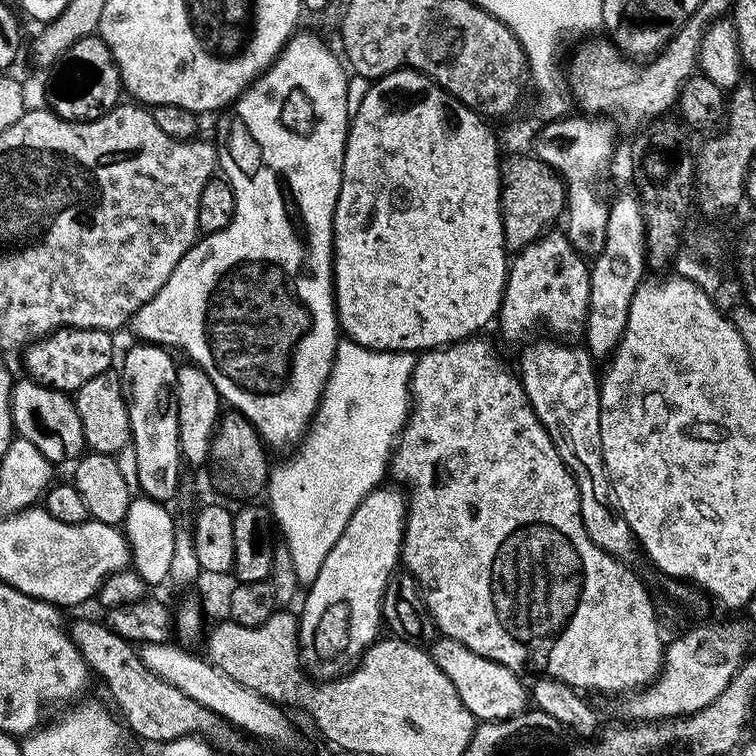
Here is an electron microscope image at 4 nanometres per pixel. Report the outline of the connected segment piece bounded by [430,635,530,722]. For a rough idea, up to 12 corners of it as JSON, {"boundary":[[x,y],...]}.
{"boundary":[[445,635],[438,670],[477,721],[527,709],[526,684],[506,666]]}

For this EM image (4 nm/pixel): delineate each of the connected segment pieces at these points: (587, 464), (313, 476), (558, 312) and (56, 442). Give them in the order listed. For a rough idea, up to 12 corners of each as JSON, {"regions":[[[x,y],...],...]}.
{"regions":[[[523,345],[526,398],[576,479],[582,526],[631,561],[602,458],[587,347]],[[350,339],[266,504],[301,585],[385,483],[416,356]],[[563,231],[511,257],[498,313],[508,340],[579,337],[590,264]],[[17,379],[15,435],[54,466],[86,448],[75,399]]]}

